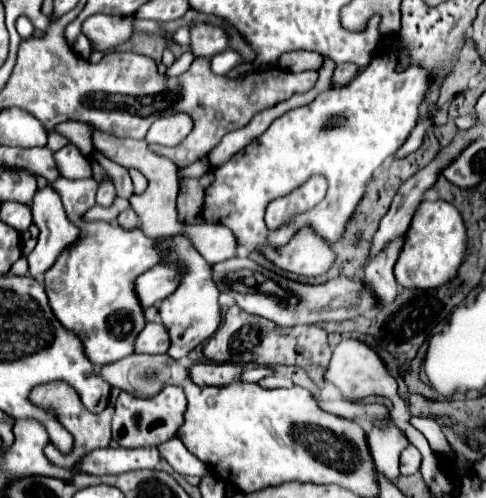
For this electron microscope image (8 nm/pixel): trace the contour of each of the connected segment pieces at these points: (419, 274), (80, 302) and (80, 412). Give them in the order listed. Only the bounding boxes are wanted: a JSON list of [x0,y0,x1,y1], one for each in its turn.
[[395,200,467,290],[45,178,169,366],[31,382,114,468]]

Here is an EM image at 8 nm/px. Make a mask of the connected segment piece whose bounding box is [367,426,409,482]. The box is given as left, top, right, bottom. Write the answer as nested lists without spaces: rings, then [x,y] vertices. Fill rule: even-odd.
[[[395,426],[371,428],[367,436],[369,436],[369,446],[373,448],[373,460],[377,464],[377,470],[393,482],[395,466],[399,464],[399,456],[409,446],[407,438]]]

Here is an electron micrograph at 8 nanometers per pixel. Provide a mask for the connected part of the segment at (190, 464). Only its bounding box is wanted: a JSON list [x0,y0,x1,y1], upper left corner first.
[159,438,209,476]

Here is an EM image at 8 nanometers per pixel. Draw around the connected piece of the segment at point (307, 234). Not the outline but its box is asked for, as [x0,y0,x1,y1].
[263,228,335,276]

